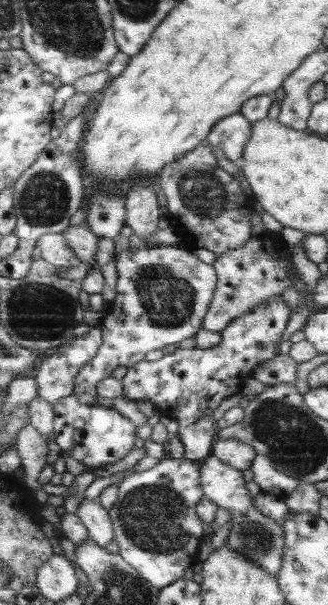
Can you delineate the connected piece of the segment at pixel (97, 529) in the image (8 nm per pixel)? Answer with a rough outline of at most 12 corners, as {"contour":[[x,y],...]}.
{"contour":[[81,499],[77,515],[103,548],[117,539],[99,499]]}

